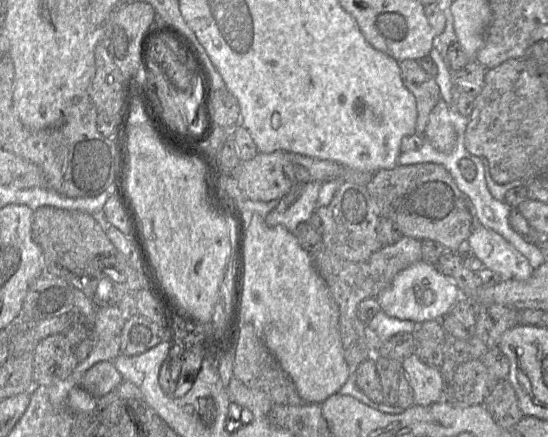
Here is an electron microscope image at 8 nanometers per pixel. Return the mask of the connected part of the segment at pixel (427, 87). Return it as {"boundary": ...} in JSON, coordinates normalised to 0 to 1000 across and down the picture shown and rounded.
{"boundary":[[[735,137],[728,142],[728,153],[735,192],[759,229],[759,307],[774,311],[783,261],[805,227],[801,197],[794,176],[776,165],[759,137]]]}

